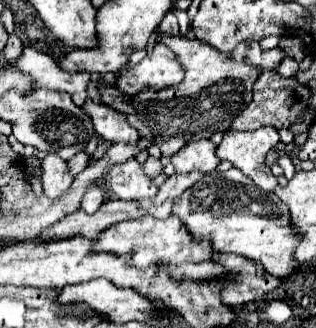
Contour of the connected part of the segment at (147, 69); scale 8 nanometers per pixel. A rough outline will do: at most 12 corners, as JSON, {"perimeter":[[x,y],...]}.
{"perimeter":[[157,43],[117,79],[125,95],[183,79],[175,55]]}

